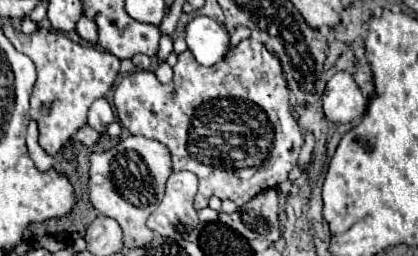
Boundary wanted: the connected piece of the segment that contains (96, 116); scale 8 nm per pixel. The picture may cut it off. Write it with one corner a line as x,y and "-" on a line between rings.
98,98
88,112
88,124
96,130
96,132
106,132
108,124
114,122
114,112
110,108
110,104
106,102
106,98

